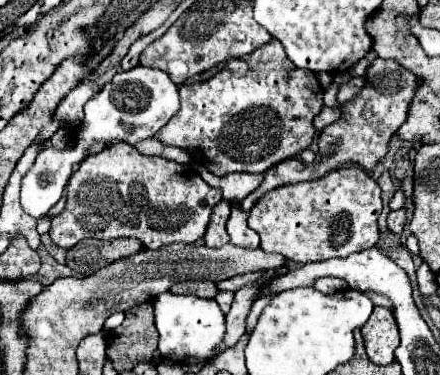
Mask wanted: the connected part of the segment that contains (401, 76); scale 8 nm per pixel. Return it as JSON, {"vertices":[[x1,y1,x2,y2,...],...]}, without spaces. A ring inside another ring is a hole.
{"vertices":[[376,57,370,63,370,67,366,69,364,79,366,79,366,83,362,87,362,93,356,95,352,101,346,101,346,103,340,105,342,117,336,123,332,123,332,125,328,125,326,129,320,131,318,141,320,141,322,161,314,163,314,165,302,165,301,160,288,158,278,163,276,167,272,167,266,173,266,179,258,187,258,191,254,191,254,195,250,195,250,197,246,197,242,201,242,209,250,211,252,205,264,193,268,193,274,187,322,177,324,173,328,173,334,167,344,165,344,163,358,163,366,171,374,171,376,169,376,165,388,153,390,137,400,129,400,125,408,117,408,109,410,109,410,103,412,103,414,93,416,93,418,77,412,71,408,71,406,67,398,65,398,61,394,61,394,59,380,59,380,57]]}

